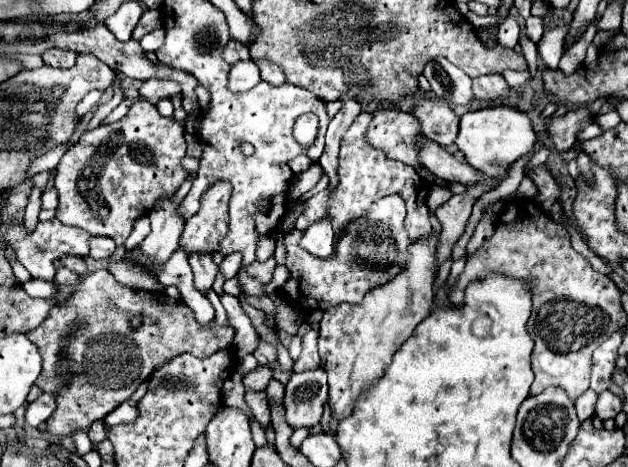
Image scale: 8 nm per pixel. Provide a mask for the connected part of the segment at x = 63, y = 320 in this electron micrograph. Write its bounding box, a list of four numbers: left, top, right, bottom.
[25,269,235,437]

